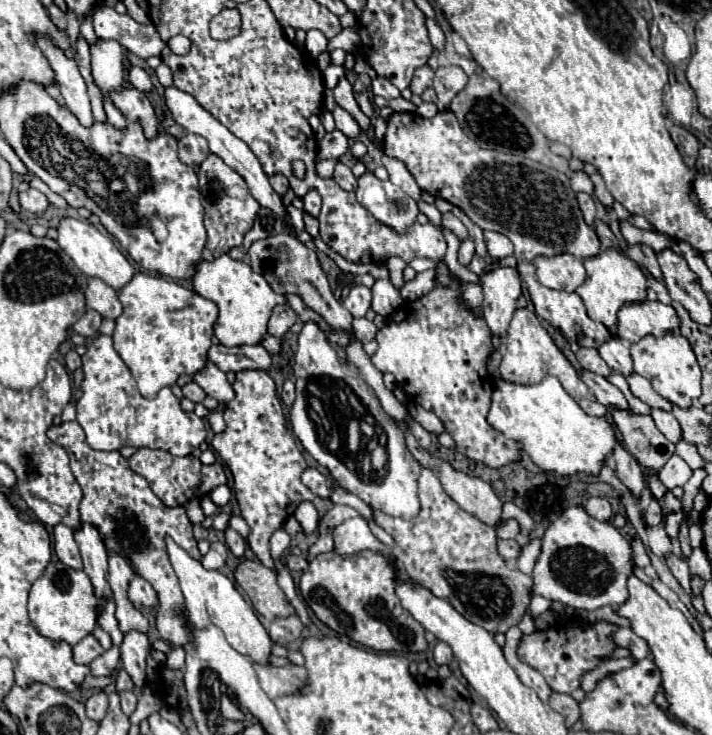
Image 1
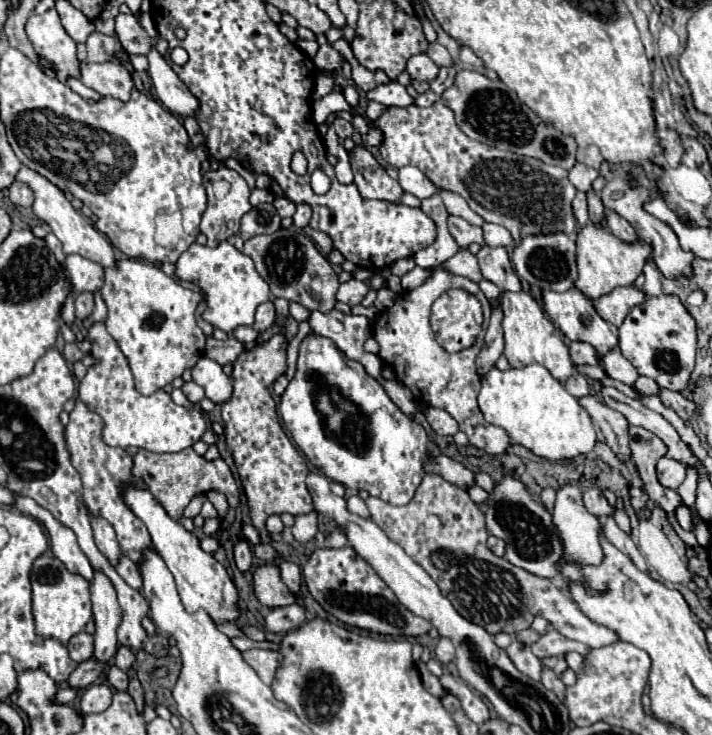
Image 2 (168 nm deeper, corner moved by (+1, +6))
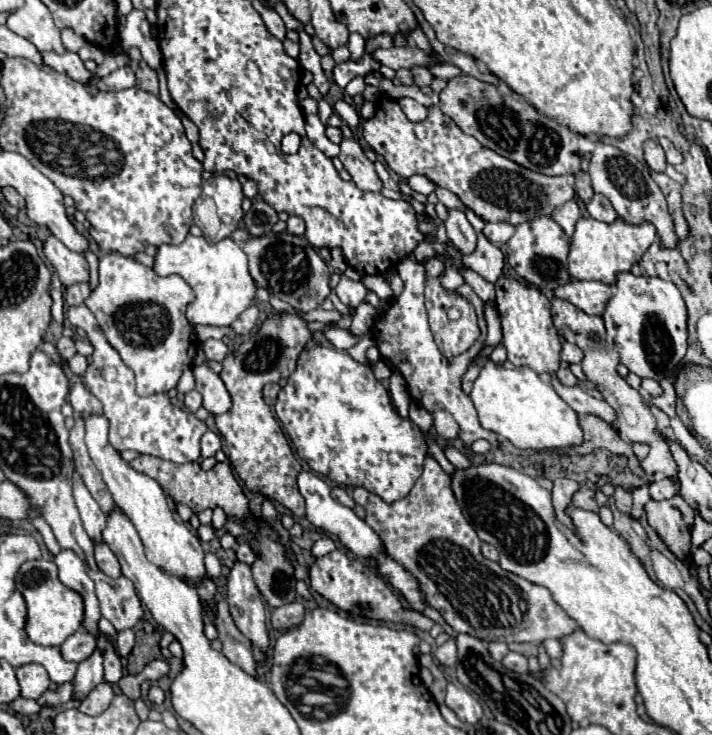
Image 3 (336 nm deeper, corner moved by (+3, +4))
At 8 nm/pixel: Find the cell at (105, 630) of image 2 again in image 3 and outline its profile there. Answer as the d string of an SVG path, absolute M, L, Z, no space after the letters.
M96 647L96 651L78 665L78 671L74 677L74 697L76 699L84 699L98 683L104 681L102 661L104 661L104 651Z

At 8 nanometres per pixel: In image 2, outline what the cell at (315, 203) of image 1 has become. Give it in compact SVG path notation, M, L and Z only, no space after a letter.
M298 205L298 207L296 207L296 213L294 213L294 217L292 217L292 221L294 221L294 225L296 225L298 229L304 229L304 227L308 225L310 217L312 217L312 209L310 209L308 205Z

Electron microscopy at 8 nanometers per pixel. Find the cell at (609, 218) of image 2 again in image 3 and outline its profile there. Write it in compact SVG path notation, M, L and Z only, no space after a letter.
M594 195L594 199L586 205L586 211L590 217L594 217L596 221L602 221L602 223L614 223L618 219L614 207L610 205L610 201L604 195Z

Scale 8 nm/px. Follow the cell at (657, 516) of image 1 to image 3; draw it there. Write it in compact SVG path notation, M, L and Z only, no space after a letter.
M616 487L614 499L616 499L616 505L618 505L618 509L620 509L622 513L630 515L630 511L632 511L632 505L634 505L634 501L632 501L632 493L630 493L630 491L626 491L626 489L620 489L620 487Z

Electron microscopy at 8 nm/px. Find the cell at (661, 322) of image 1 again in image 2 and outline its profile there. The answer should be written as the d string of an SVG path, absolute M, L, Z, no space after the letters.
M616 287L610 293L594 299L594 309L598 311L598 315L612 323L612 325L622 325L622 321L626 319L626 313L638 305L638 301L642 301L642 291L636 287Z

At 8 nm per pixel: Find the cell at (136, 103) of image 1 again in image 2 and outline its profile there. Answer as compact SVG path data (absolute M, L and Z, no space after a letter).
M80 63L80 77L86 87L98 91L104 97L118 97L120 101L130 99L134 87L132 75L118 63Z

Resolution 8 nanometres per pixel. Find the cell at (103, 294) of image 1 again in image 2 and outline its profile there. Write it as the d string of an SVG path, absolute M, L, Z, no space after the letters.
M66 255L64 265L76 293L82 293L82 291L94 293L96 289L102 287L104 269L98 263L84 259L80 255Z

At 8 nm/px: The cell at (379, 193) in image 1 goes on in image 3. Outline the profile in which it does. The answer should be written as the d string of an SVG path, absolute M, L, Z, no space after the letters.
M344 139L340 143L340 155L338 159L342 161L344 169L352 175L352 181L356 183L358 189L362 191L374 191L380 193L382 181L374 169L374 163L364 155L362 147L354 139Z

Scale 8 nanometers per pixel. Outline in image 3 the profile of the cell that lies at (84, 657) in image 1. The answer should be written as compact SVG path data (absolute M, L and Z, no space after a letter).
M84 629L76 631L74 635L70 635L70 637L60 645L62 657L64 657L66 661L74 661L74 663L80 663L80 661L88 659L94 649L96 649L96 639L94 639L94 635L90 635L90 633L84 631Z

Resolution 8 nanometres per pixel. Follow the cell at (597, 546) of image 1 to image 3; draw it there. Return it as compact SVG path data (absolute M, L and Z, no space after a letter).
M556 479L554 481L554 489L552 489L552 503L556 509L556 517L560 523L564 523L566 527L574 529L574 523L570 519L570 515L566 513L568 507L572 507L572 495L578 491L578 483L572 479Z

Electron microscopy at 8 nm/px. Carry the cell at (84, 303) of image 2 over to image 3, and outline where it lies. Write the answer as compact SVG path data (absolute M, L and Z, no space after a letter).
M76 283L76 285L72 285L72 287L66 287L64 299L66 299L66 305L76 307L76 305L82 305L82 303L88 299L88 295L90 295L88 283Z

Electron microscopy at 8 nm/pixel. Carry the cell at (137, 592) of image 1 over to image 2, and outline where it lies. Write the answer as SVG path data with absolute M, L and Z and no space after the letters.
M122 555L120 559L118 559L118 563L116 563L116 573L130 585L130 587L134 587L134 589L140 589L142 587L142 577L138 577L138 565L130 559L130 557L126 557L126 555Z

